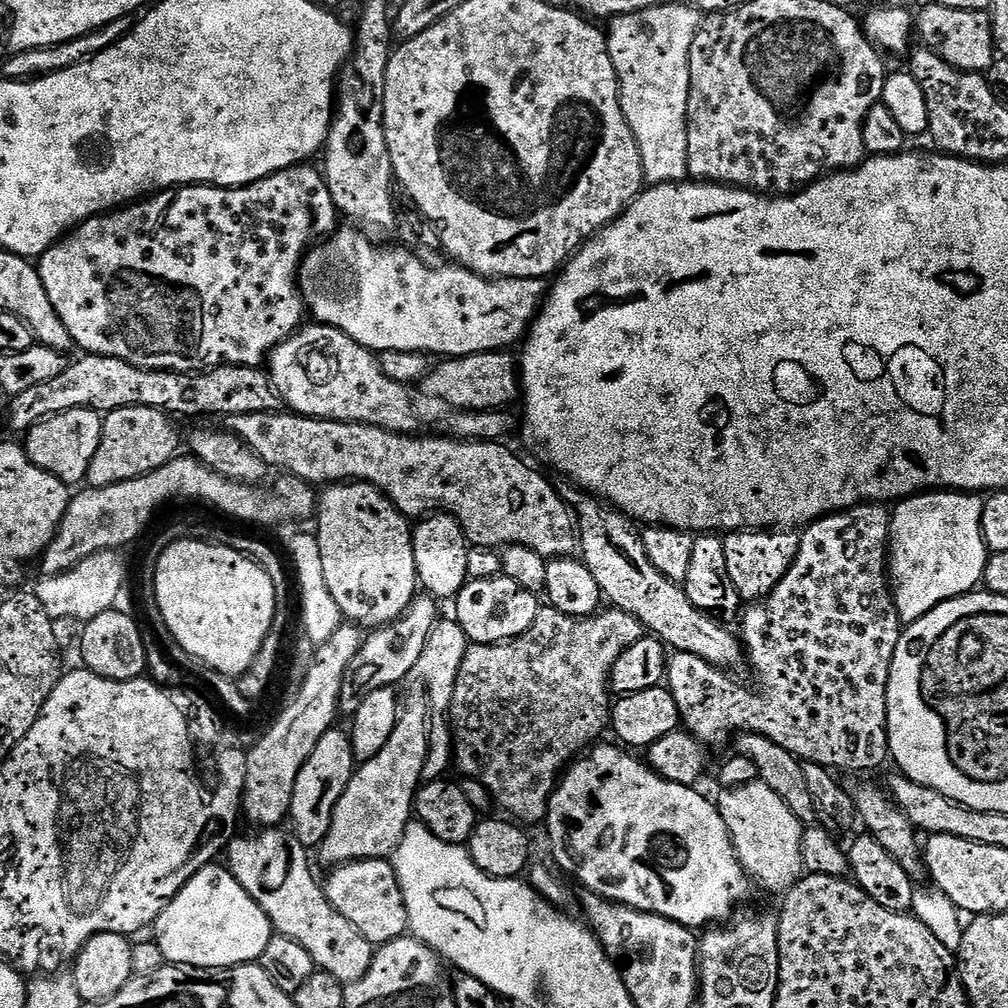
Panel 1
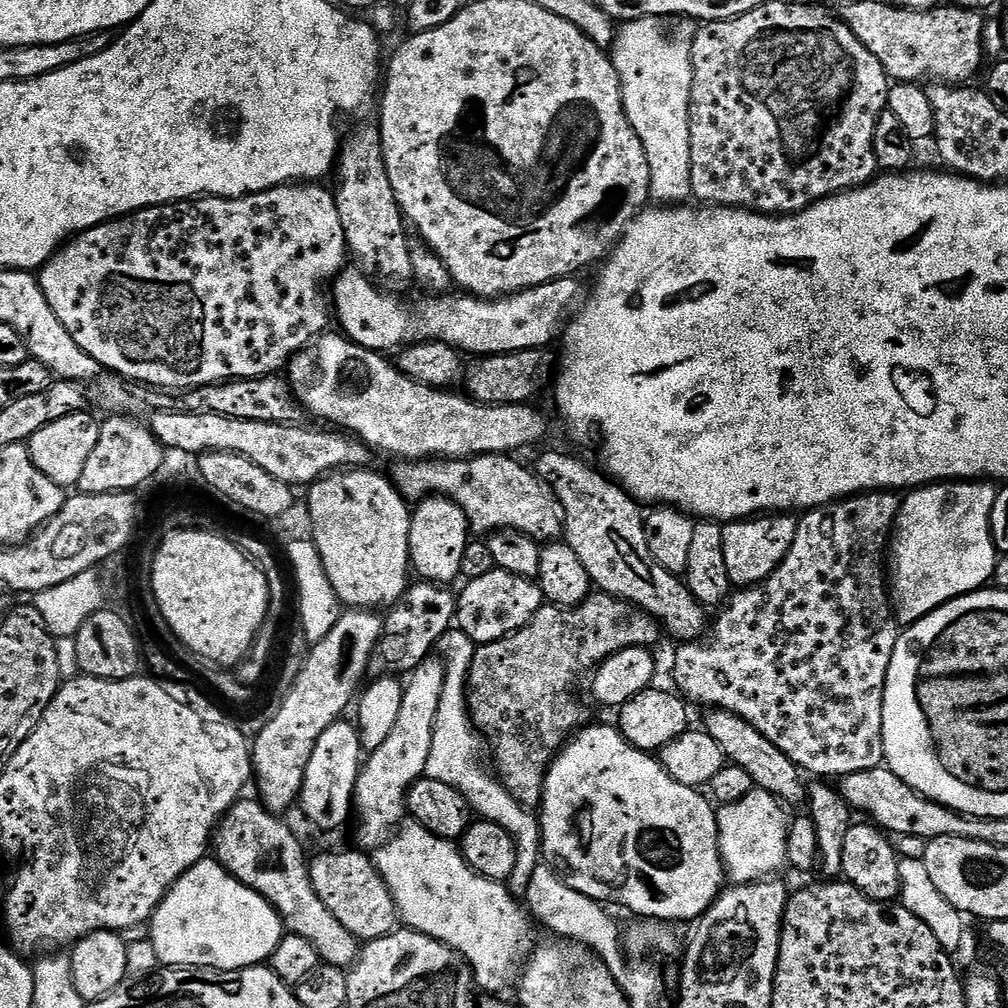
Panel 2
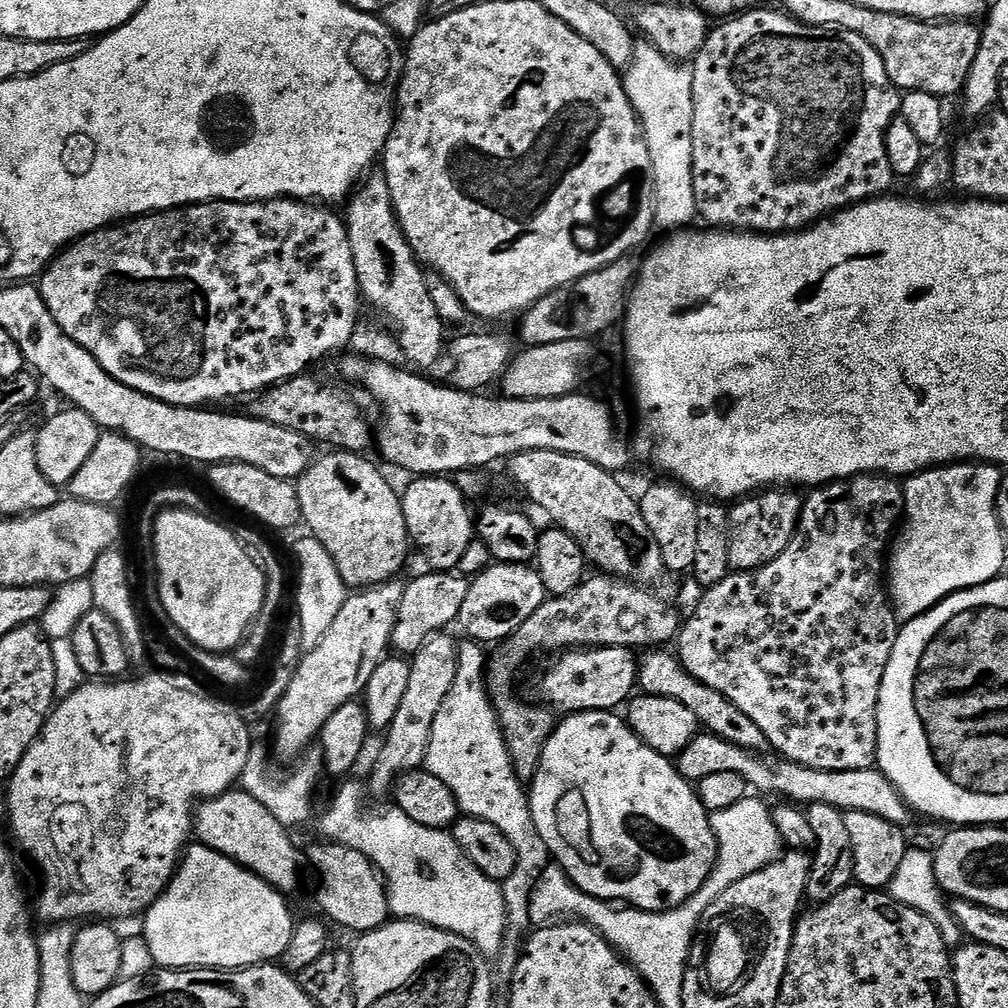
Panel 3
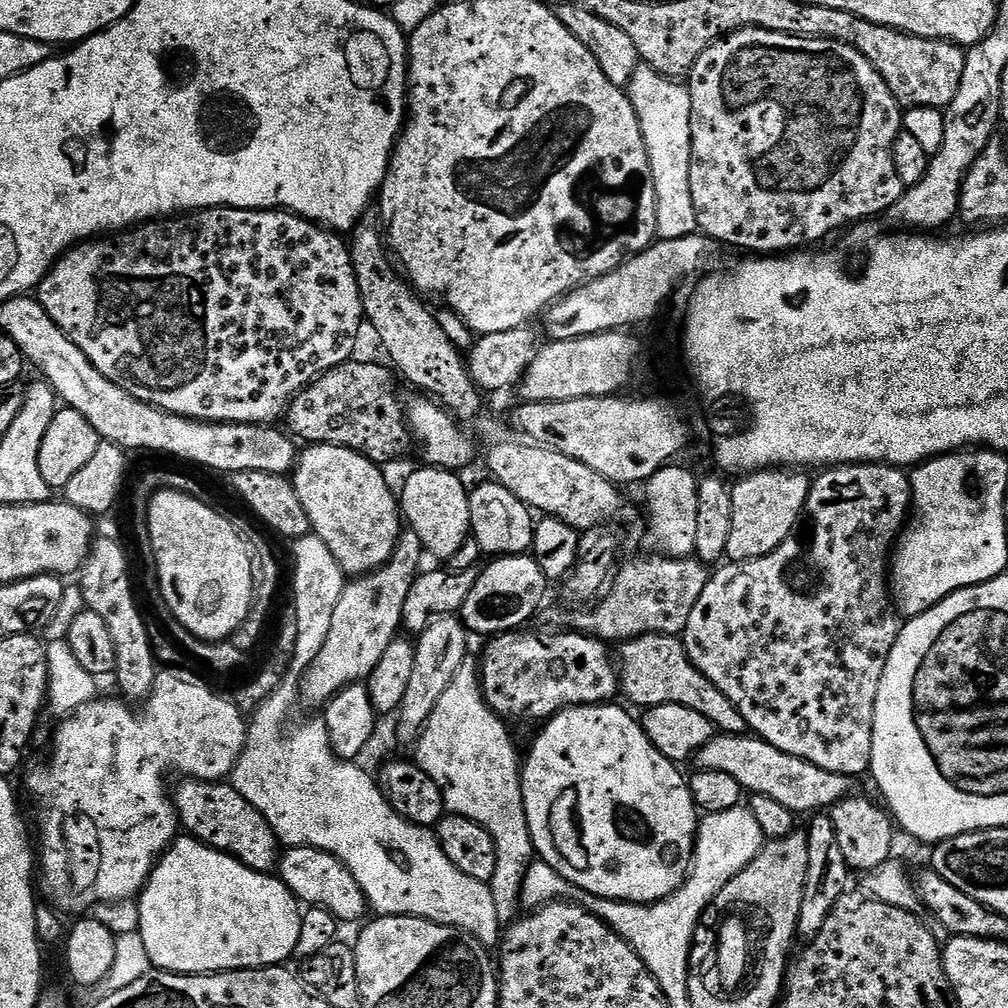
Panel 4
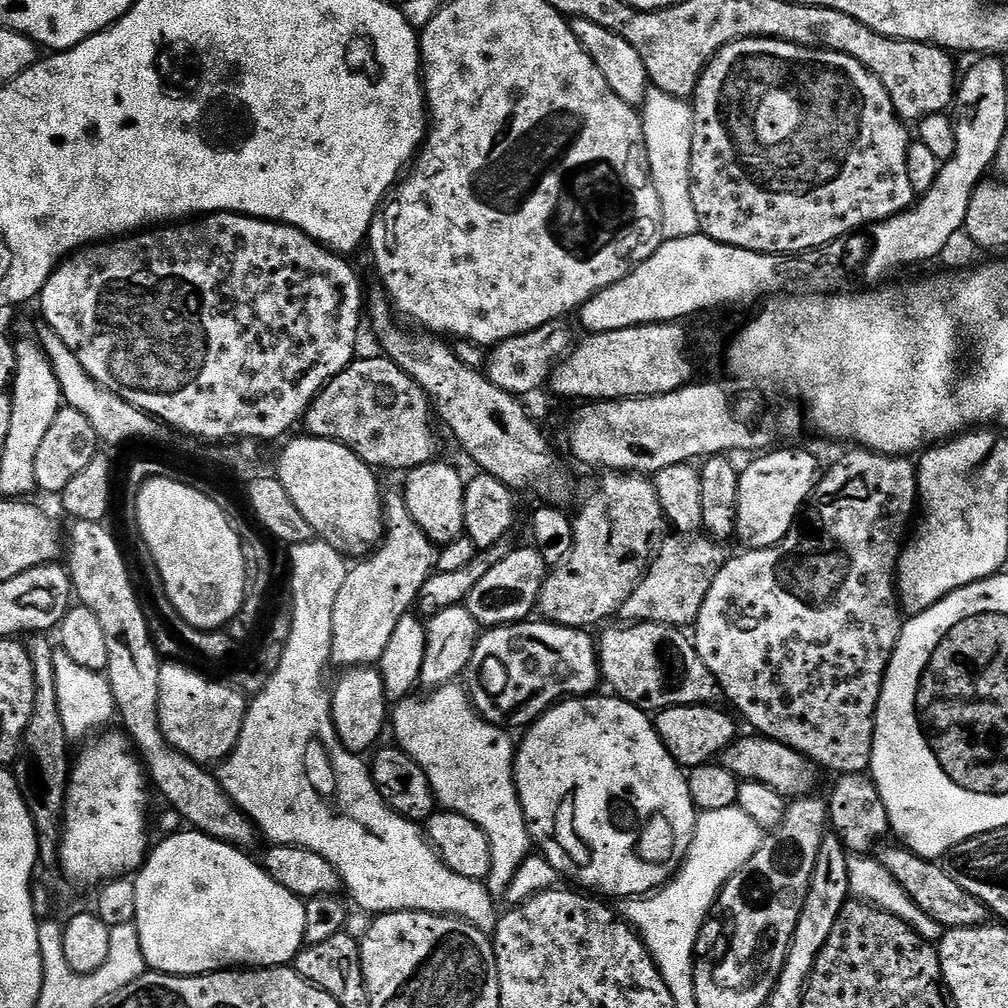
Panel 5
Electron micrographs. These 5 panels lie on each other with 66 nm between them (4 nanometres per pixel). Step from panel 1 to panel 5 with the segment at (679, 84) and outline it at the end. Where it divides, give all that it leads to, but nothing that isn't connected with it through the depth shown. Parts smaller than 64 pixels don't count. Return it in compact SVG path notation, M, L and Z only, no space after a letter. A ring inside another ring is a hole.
M649 87L648 97L642 105L644 137L648 161L652 171L654 190L662 202L662 230L664 240L690 238L700 232L698 213L694 211L694 198L690 198L692 185L692 105L688 100L666 94Z

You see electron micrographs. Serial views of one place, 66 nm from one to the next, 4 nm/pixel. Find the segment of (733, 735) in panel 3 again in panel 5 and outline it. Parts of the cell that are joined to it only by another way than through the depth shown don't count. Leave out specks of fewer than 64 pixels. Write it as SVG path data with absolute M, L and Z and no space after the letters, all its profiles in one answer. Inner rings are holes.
M668 624L624 627L628 628L605 627L605 632L598 636L600 675L603 683L609 684L612 687L609 689L620 699L649 714L674 706L712 706L721 699L720 685L714 674L710 674L710 666L698 658L696 647L681 629L671 628Z

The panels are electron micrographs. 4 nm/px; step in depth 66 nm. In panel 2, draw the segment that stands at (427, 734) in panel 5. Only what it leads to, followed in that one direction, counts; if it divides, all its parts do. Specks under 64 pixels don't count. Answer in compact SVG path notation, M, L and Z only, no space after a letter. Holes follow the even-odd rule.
M450 630L441 638L438 645L442 653L442 659L446 665L446 686L442 690L442 702L438 705L438 718L434 722L434 742L430 746L430 758L426 758L426 770L424 776L434 778L438 782L446 782L446 786L454 786L468 799L468 806L477 817L489 820L495 824L500 824L502 830L511 834L516 842L516 865L514 874L506 882L513 896L523 897L524 891L530 886L530 878L534 875L534 870L542 862L542 837L540 835L539 819L529 809L524 808L514 797L504 789L503 784L491 771L484 769L484 764L480 761L480 744L482 748L482 737L479 732L472 727L472 717L468 714L468 702L466 693L468 690L468 668L472 664L472 659L476 653L478 645L464 632Z

